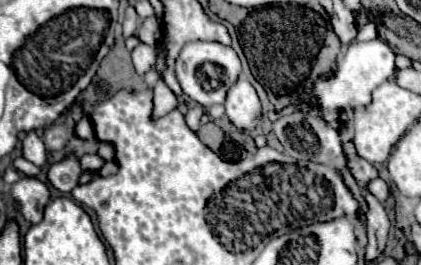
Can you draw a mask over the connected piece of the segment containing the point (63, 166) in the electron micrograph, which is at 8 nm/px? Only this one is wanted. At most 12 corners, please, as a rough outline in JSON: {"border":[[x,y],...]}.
{"border":[[65,157],[51,165],[49,181],[55,189],[71,193],[81,167]]}

